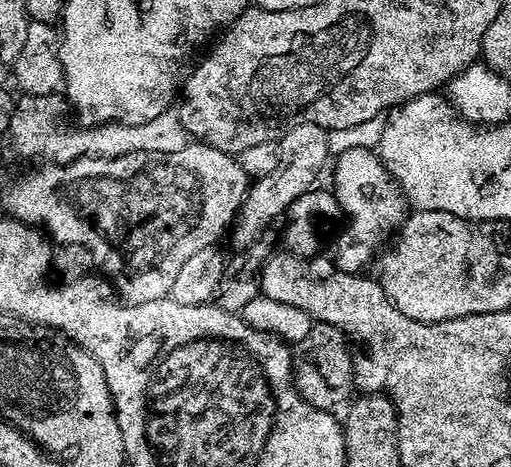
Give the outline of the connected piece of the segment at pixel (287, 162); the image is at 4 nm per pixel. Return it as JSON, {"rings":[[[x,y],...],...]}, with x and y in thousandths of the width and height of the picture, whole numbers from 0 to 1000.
{"rings":[[[579,268],[569,272],[569,281],[542,296],[538,358],[526,375],[501,381],[481,403],[479,422],[462,450],[460,471],[452,482],[460,522],[491,522],[509,503],[515,482],[524,473],[540,475],[556,458],[562,441],[577,435],[577,426],[585,426],[585,418],[603,413],[622,394],[620,377],[626,375],[628,360],[644,336],[644,310],[636,304],[636,293],[640,293],[638,278],[626,276],[620,268]]]}

